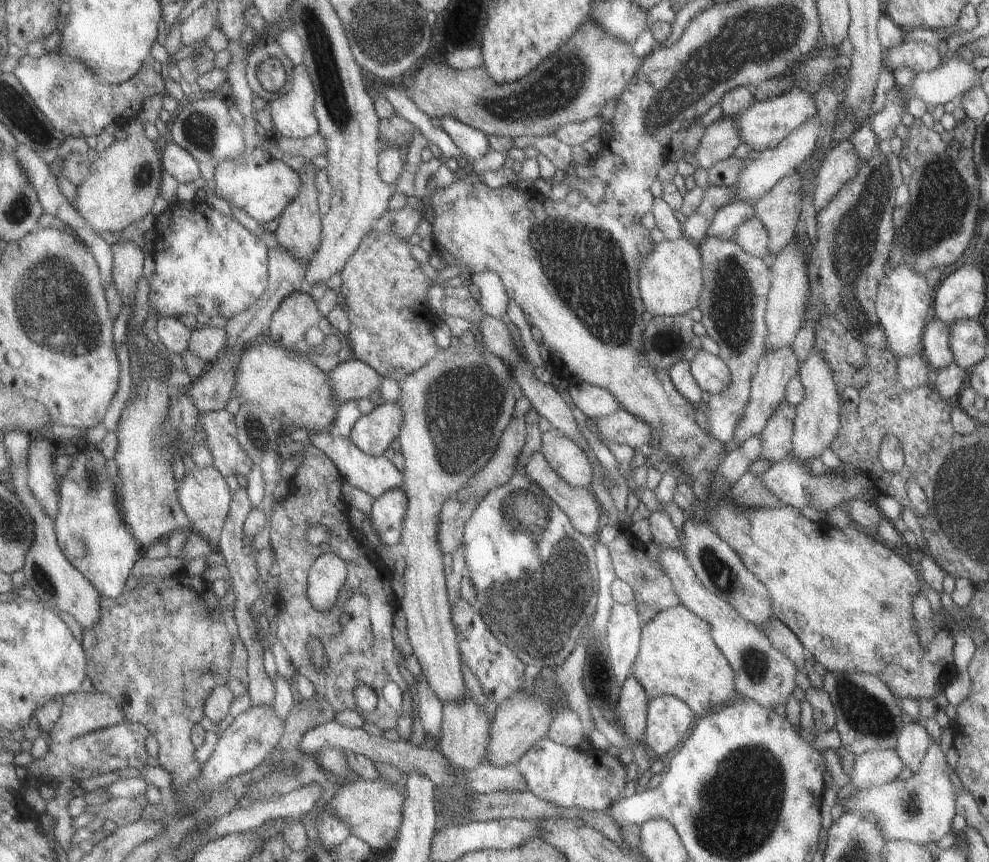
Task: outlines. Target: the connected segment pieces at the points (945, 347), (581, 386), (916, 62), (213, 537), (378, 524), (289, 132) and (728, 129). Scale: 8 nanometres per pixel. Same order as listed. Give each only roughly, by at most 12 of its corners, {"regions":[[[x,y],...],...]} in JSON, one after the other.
{"regions":[[[926,323],[922,355],[938,371],[953,362],[948,323]],[[584,381],[571,383],[569,404],[593,420],[620,408],[614,395]],[[924,41],[885,50],[883,69],[917,72],[938,67],[940,52]],[[198,466],[179,489],[182,506],[215,548],[234,497],[228,477]],[[404,487],[377,498],[372,520],[390,546],[403,540],[409,516]],[[298,66],[288,92],[271,102],[277,136],[320,133],[317,85]],[[730,117],[705,128],[692,155],[709,169],[742,142]]]}

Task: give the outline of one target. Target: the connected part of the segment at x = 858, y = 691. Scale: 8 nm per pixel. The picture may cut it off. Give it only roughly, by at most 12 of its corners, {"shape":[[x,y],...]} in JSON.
{"shape":[[832,672],[823,689],[855,758],[895,749],[901,704],[876,675]]}

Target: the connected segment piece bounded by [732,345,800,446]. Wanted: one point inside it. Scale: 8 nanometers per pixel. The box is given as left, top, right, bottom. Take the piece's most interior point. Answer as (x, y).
(776, 368)

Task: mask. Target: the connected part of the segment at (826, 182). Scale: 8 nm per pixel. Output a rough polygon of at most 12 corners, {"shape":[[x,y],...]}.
{"shape":[[848,139],[826,152],[812,192],[816,214],[864,163]]}

